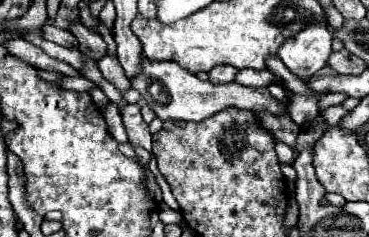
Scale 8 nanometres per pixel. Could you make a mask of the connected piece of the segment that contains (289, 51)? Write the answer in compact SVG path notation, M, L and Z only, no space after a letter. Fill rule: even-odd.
M314 23L314 27L306 27L306 31L294 35L290 43L284 43L282 51L278 51L282 63L300 79L312 77L326 65L326 59L332 51L332 35L328 27L322 23Z

